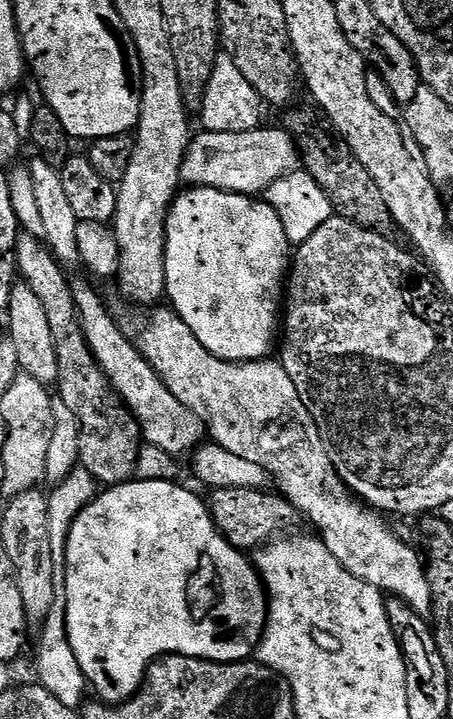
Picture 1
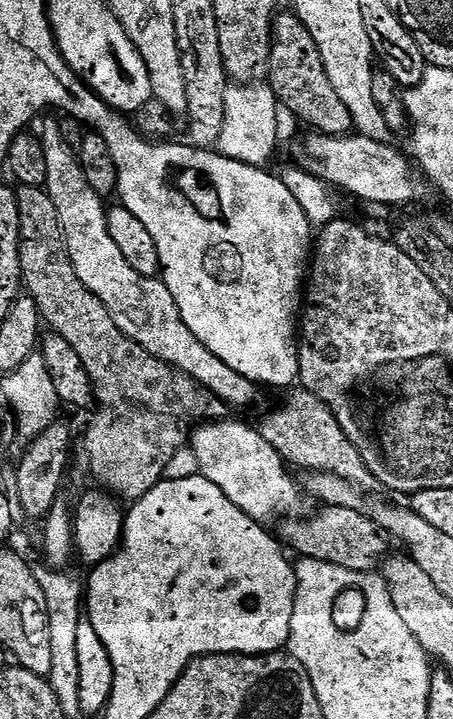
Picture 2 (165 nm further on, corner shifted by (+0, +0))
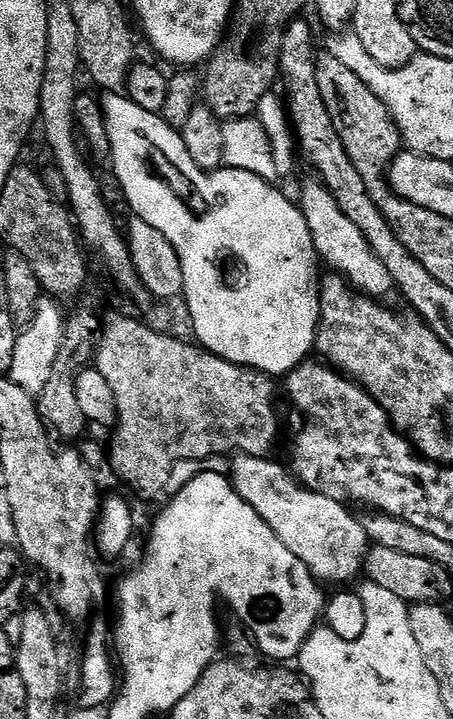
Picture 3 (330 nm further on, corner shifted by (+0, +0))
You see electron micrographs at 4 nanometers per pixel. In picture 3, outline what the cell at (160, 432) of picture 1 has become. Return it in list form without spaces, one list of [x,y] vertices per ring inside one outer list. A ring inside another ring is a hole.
[[[237,455],[230,464],[234,490],[282,538],[282,546],[312,569],[317,581],[344,584],[361,575],[370,541],[363,523],[347,512],[345,505],[324,492],[311,492],[290,475],[289,469],[263,456]]]

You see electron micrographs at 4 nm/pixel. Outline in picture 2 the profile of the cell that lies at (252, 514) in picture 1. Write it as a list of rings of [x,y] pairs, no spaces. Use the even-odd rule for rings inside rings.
[[[324,506],[319,510],[321,512],[313,520],[292,520],[296,518],[288,518],[281,523],[285,524],[281,526],[280,532],[278,531],[279,539],[289,549],[292,547],[297,552],[295,554],[297,557],[306,560],[317,560],[318,562],[330,562],[334,566],[342,566],[342,570],[362,572],[365,574],[375,573],[383,565],[390,552],[390,549],[388,549],[390,537],[388,533],[382,531],[373,522],[371,515],[365,514],[359,508],[329,508]]]

